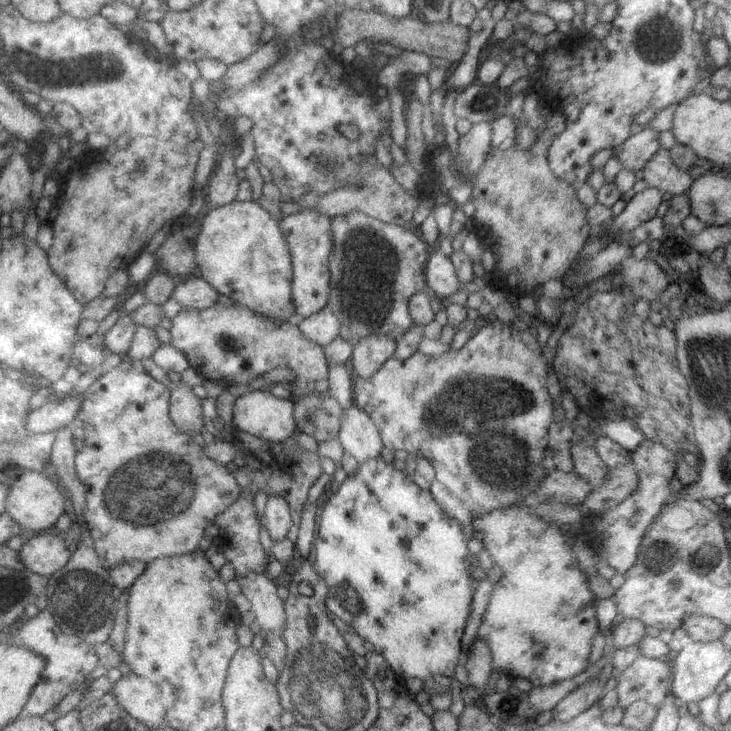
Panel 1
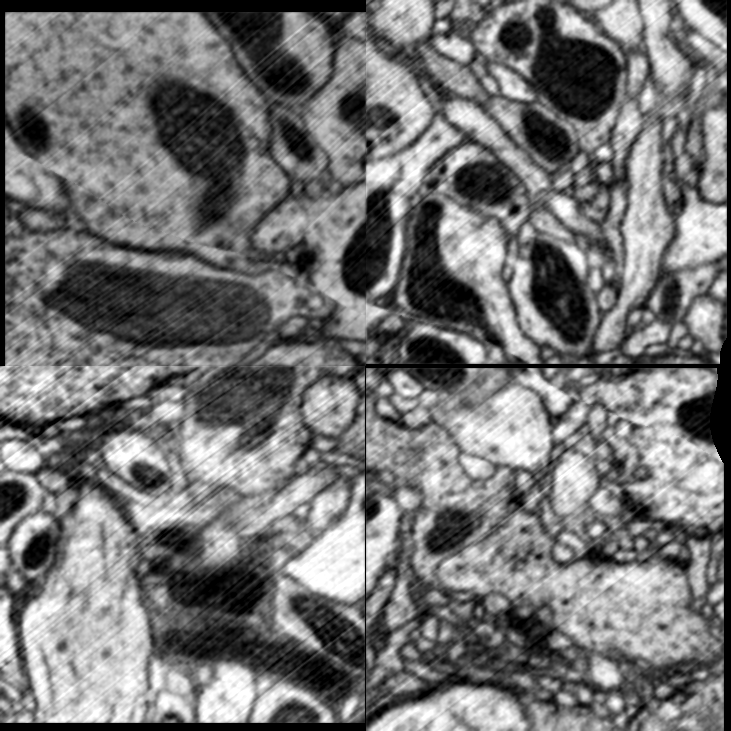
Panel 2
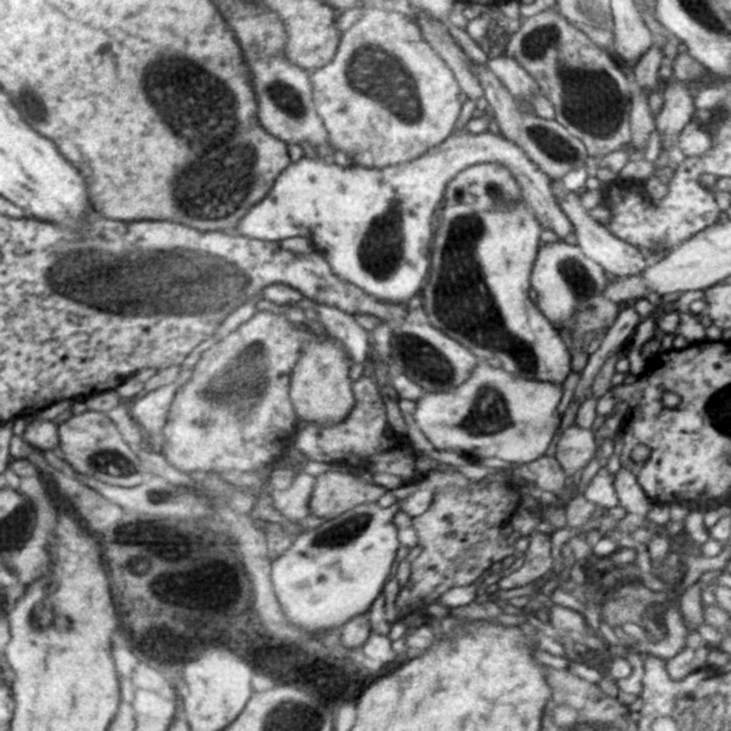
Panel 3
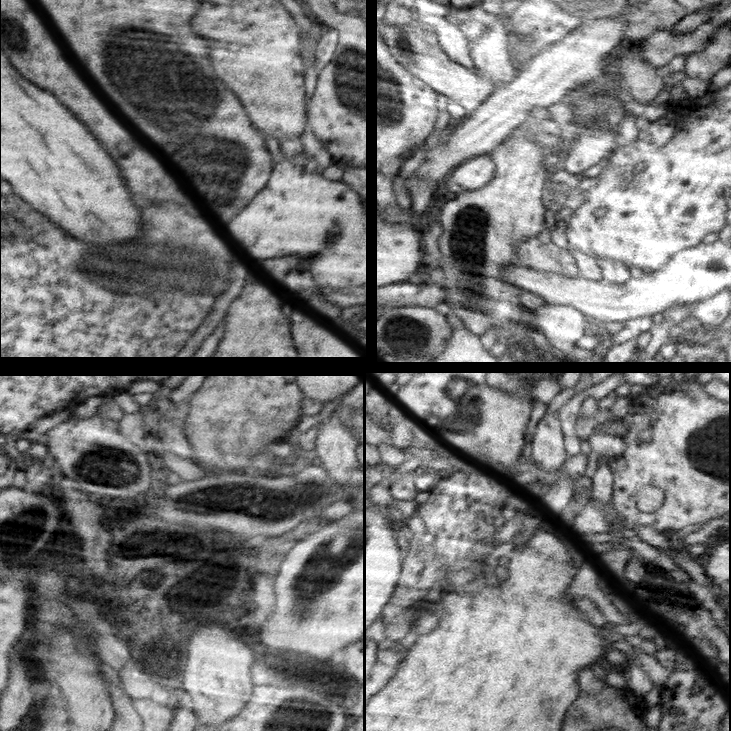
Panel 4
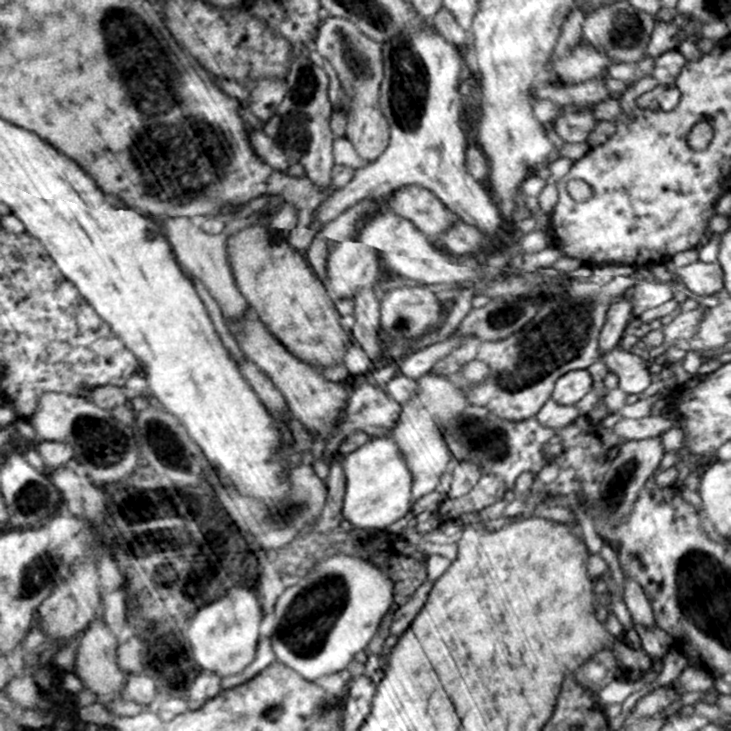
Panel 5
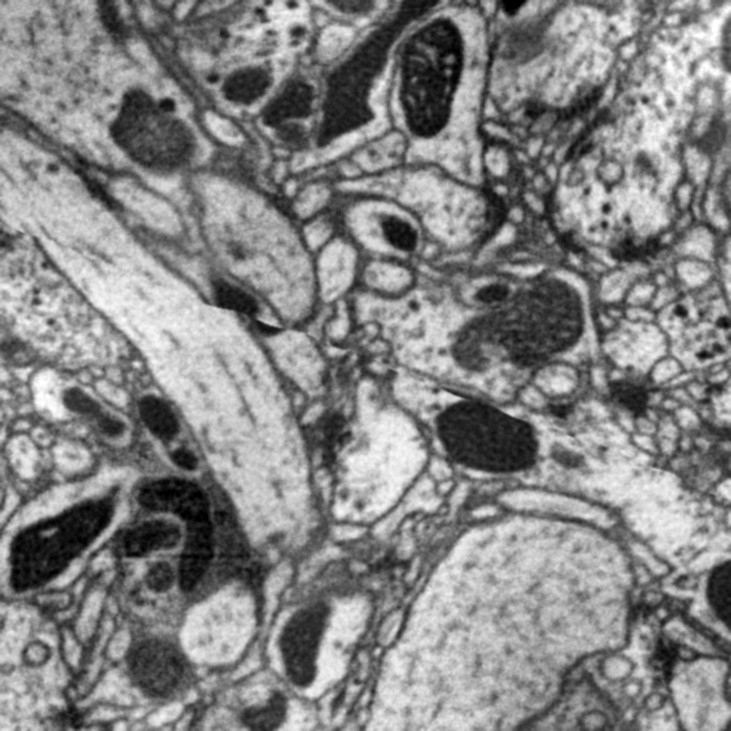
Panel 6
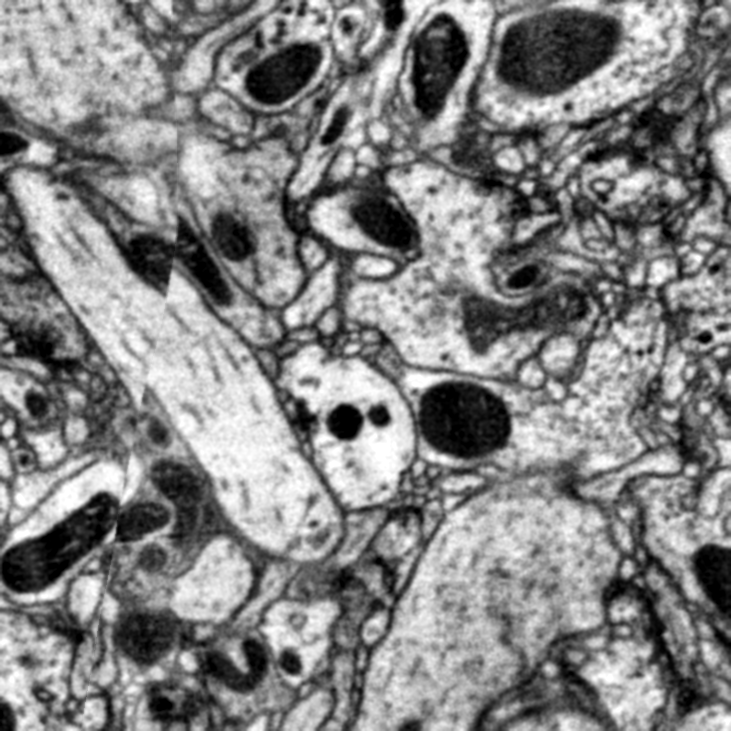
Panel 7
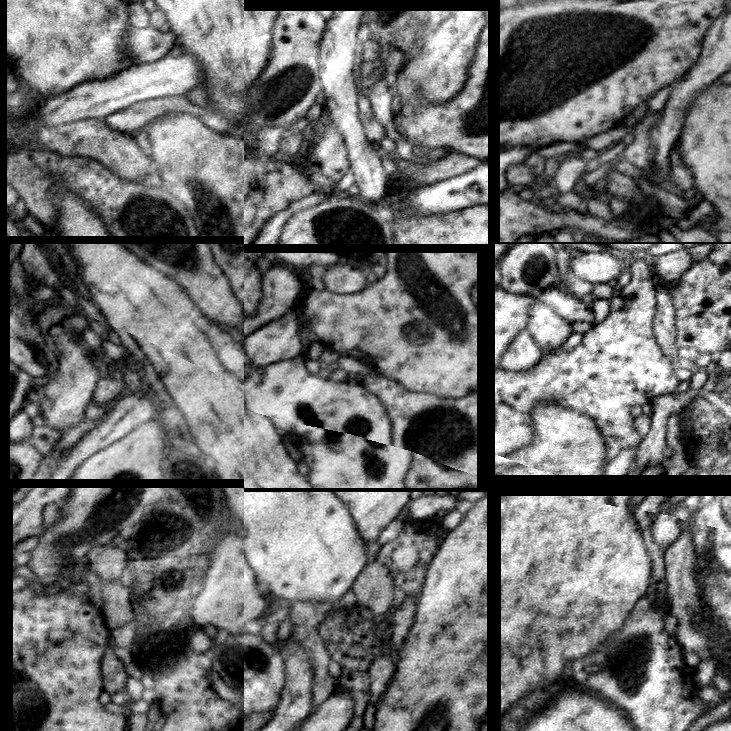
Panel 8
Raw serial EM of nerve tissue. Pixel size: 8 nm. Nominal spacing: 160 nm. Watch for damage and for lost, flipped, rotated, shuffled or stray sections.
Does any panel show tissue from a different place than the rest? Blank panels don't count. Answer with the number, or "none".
1

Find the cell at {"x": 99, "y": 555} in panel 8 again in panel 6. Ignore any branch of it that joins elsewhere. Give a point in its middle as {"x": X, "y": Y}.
{"x": 92, "y": 607}

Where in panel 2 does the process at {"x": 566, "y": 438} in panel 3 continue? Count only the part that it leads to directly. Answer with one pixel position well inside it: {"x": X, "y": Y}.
{"x": 575, "y": 479}

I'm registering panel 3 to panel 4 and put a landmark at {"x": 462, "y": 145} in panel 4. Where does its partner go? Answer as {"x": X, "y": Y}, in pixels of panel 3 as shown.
{"x": 479, "y": 140}

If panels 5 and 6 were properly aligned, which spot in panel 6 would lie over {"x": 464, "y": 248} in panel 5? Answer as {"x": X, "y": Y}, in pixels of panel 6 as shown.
{"x": 468, "y": 235}

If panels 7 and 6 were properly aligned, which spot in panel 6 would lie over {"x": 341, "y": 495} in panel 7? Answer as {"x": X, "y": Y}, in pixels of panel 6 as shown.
{"x": 353, "y": 515}

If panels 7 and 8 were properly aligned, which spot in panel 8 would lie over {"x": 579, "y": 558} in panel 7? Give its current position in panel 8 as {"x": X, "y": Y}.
{"x": 600, "y": 584}

